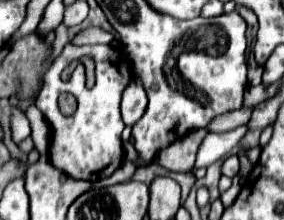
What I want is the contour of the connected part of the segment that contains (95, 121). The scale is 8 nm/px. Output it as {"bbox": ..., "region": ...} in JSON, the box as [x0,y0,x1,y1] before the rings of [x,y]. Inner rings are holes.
{"bbox":[36,43,134,181],"region":[[[66,43],[62,53],[52,61],[50,69],[44,75],[44,87],[40,89],[36,97],[36,107],[42,111],[44,119],[48,121],[52,133],[50,133],[50,145],[48,145],[48,157],[50,163],[70,175],[72,179],[82,179],[82,181],[100,181],[110,177],[124,161],[124,151],[122,151],[122,131],[124,131],[124,121],[120,117],[120,99],[122,91],[128,85],[128,79],[132,79],[134,71],[130,65],[130,59],[124,51],[124,47],[114,47],[114,45],[74,45]],[[80,55],[92,55],[96,59],[96,87],[98,91],[84,89],[76,93],[78,109],[74,115],[66,117],[58,111],[58,95],[66,91],[66,81],[60,79],[62,69],[76,57]]]}

